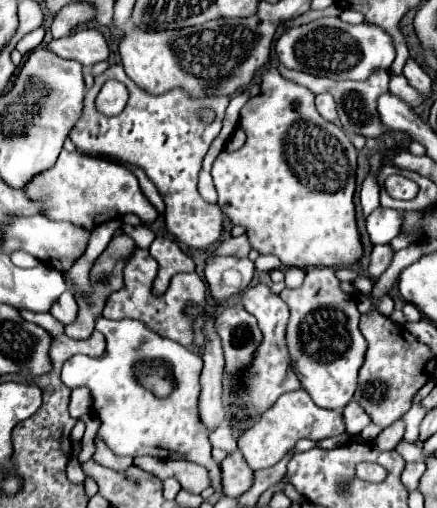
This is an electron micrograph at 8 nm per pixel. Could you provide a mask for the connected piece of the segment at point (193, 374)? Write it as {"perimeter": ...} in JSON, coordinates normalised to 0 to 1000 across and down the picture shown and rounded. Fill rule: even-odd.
{"perimeter":[[[229,620],[220,628],[220,648],[243,663],[238,699],[229,707],[204,707],[201,701],[183,697],[169,699],[146,715],[142,750],[165,766],[201,762],[211,770],[215,809],[233,829],[224,860],[233,860],[265,896],[297,896],[297,900],[343,896],[357,904],[421,904],[421,907],[462,915],[476,923],[481,955],[494,967],[508,967],[503,915],[481,896],[485,876],[476,868],[471,841],[462,837],[453,817],[462,703],[444,699],[435,687],[426,687],[403,671],[375,667],[362,656],[352,659],[352,652],[334,648],[334,640],[325,640],[320,632],[302,632],[302,628],[256,632]]]}

